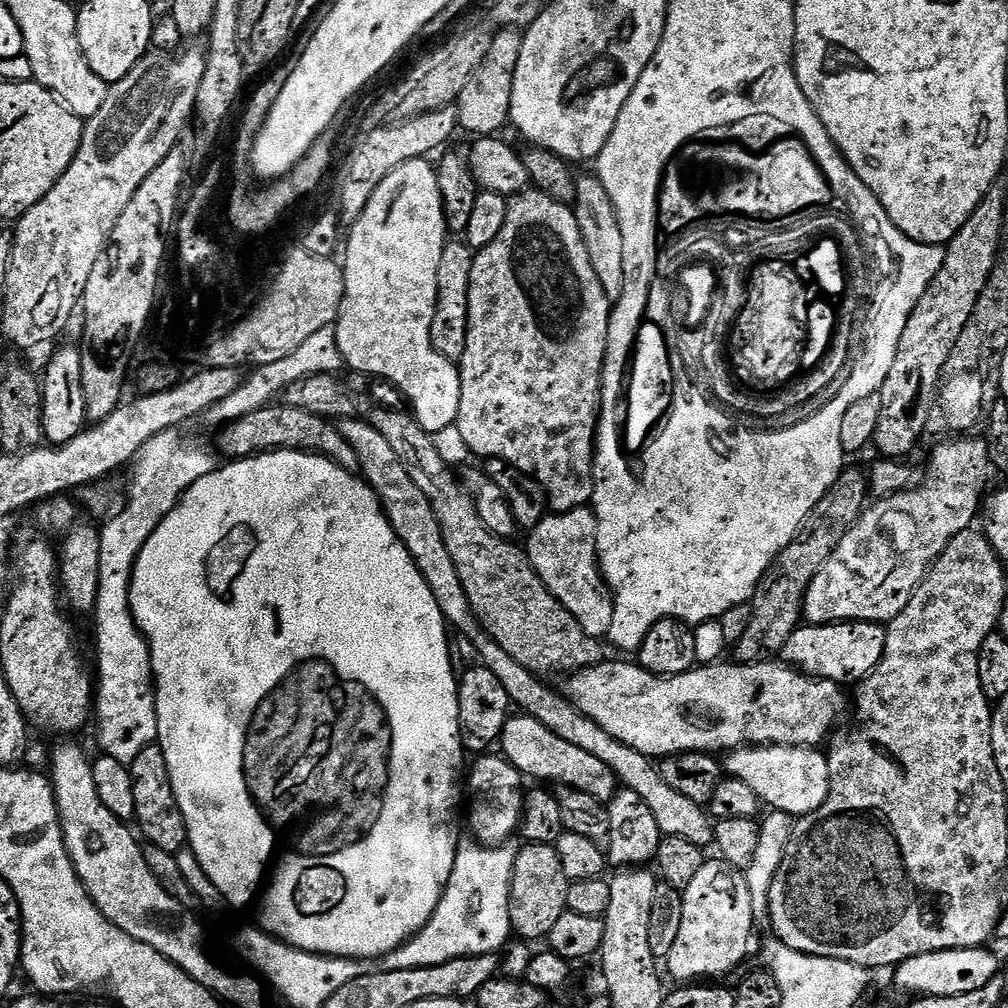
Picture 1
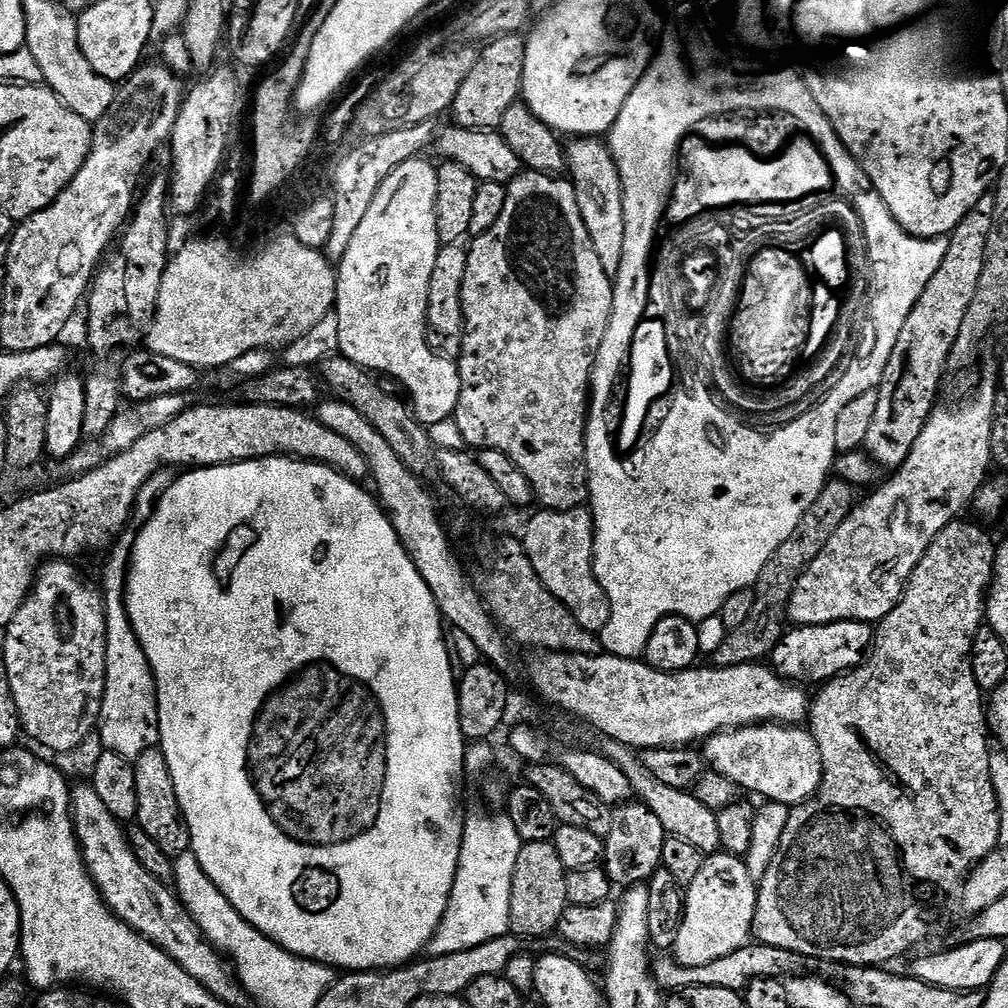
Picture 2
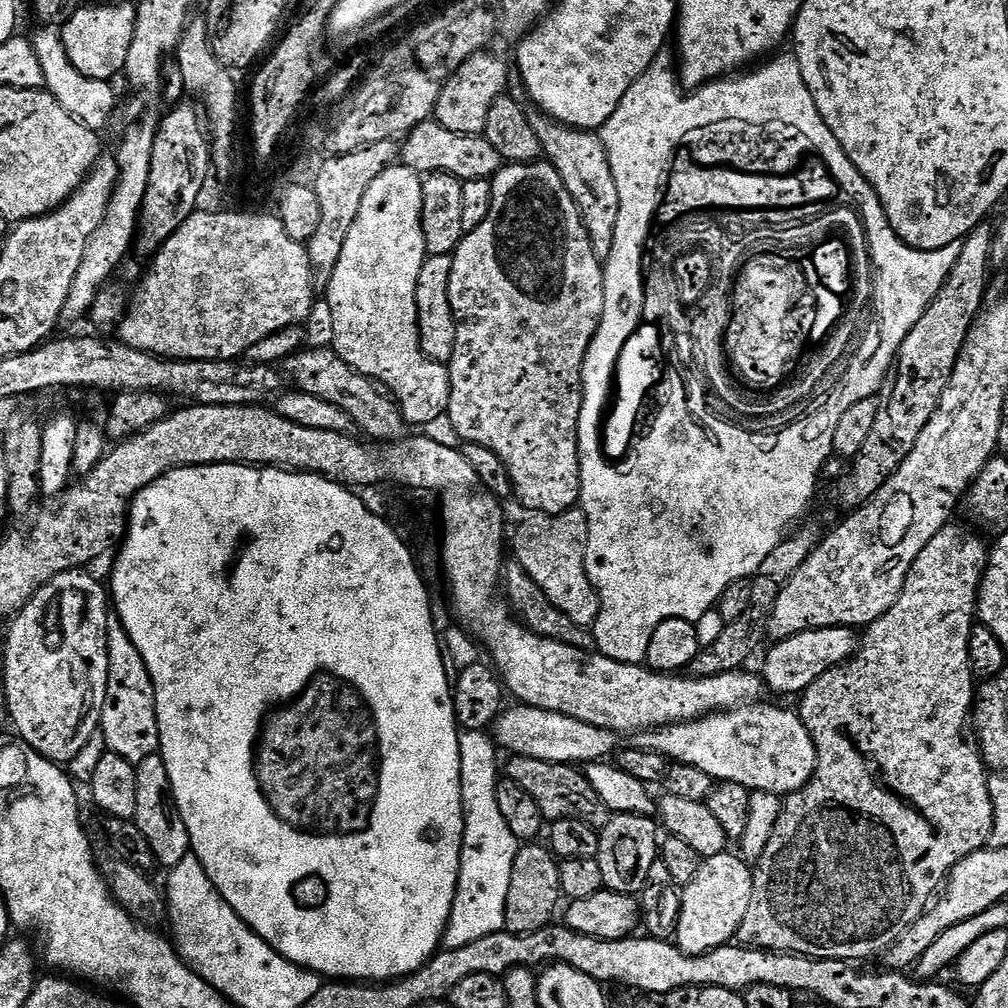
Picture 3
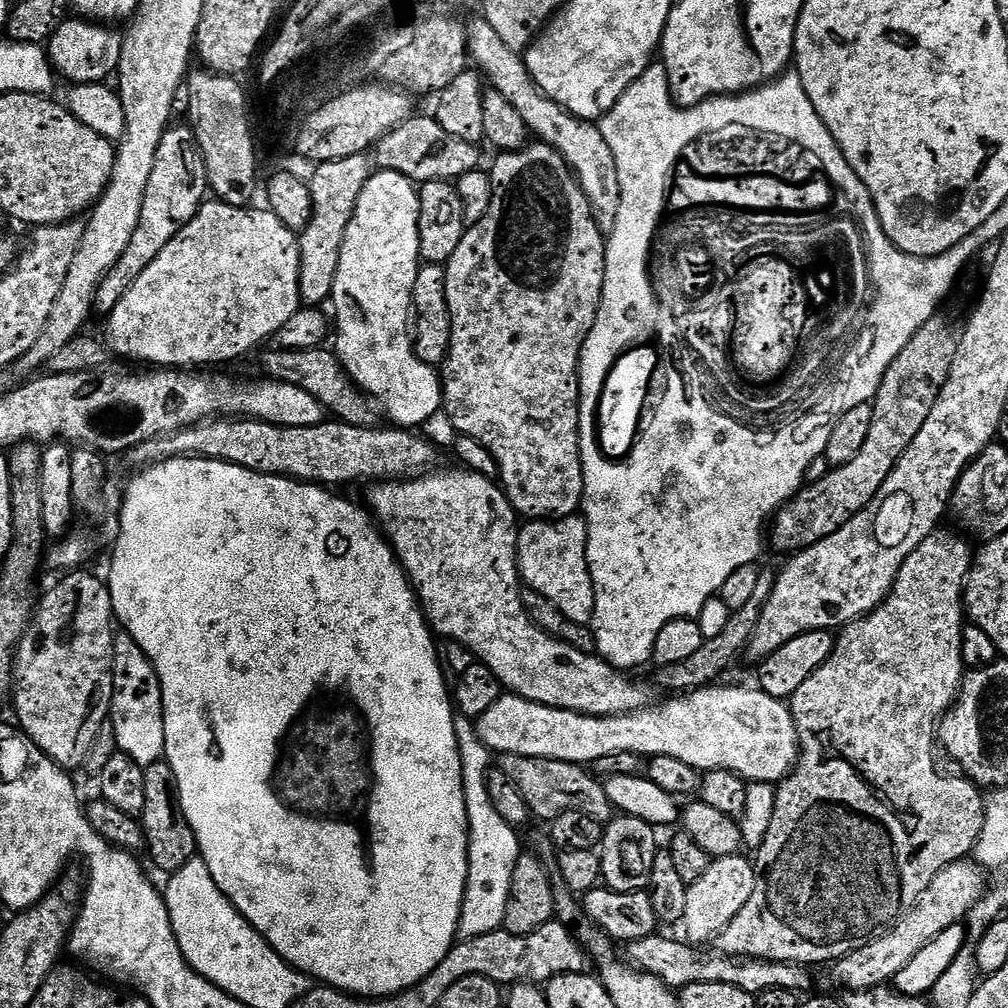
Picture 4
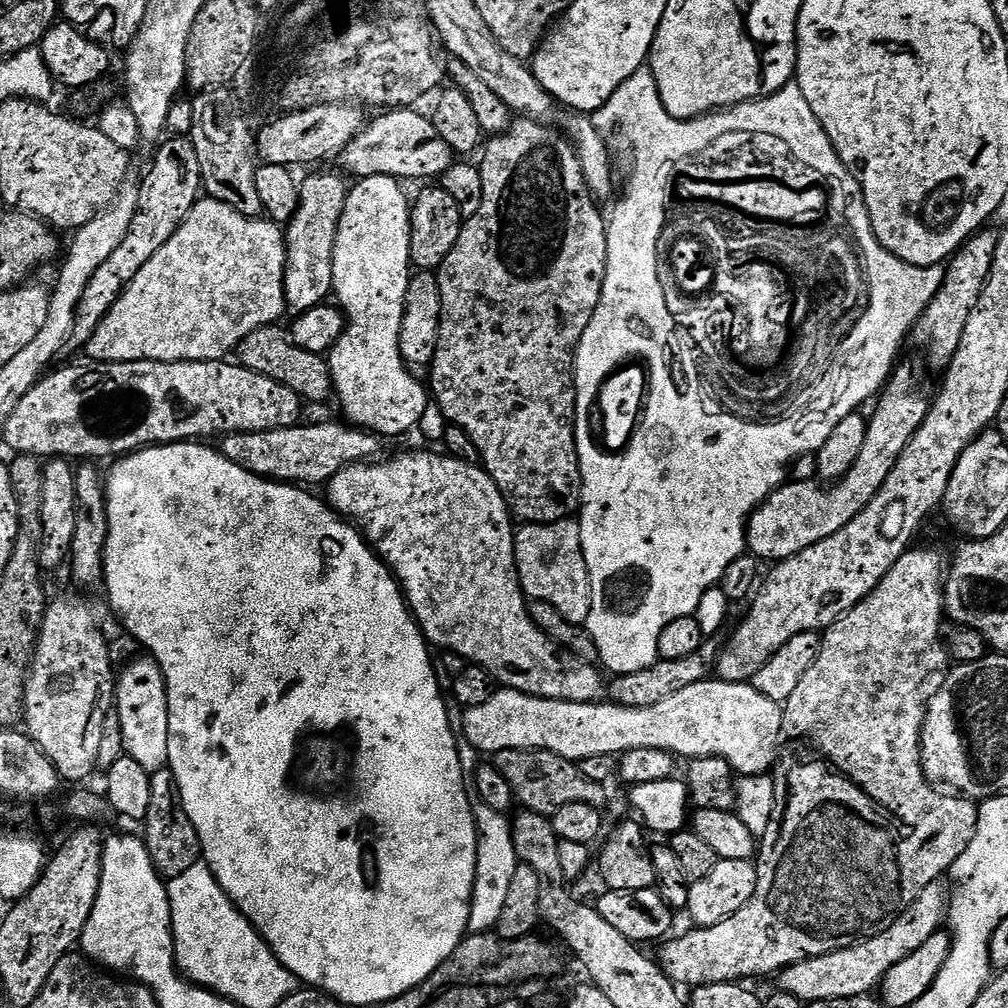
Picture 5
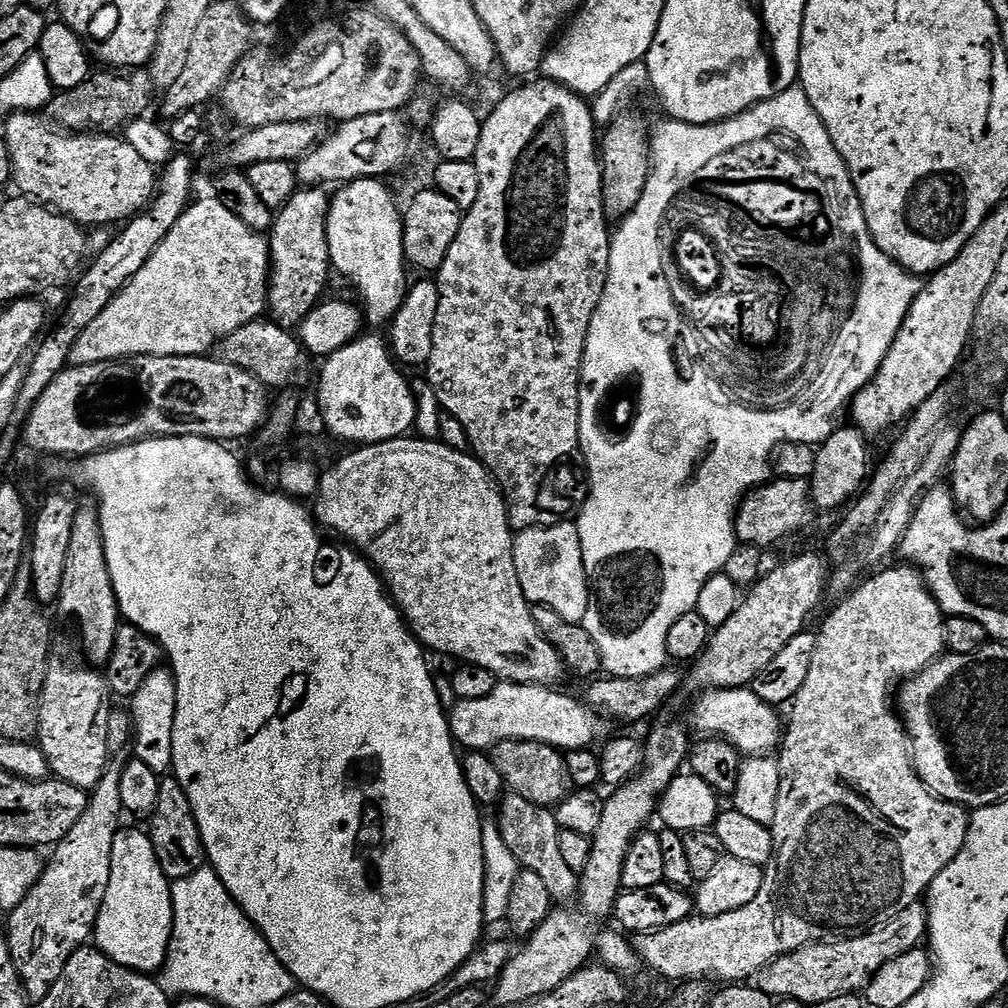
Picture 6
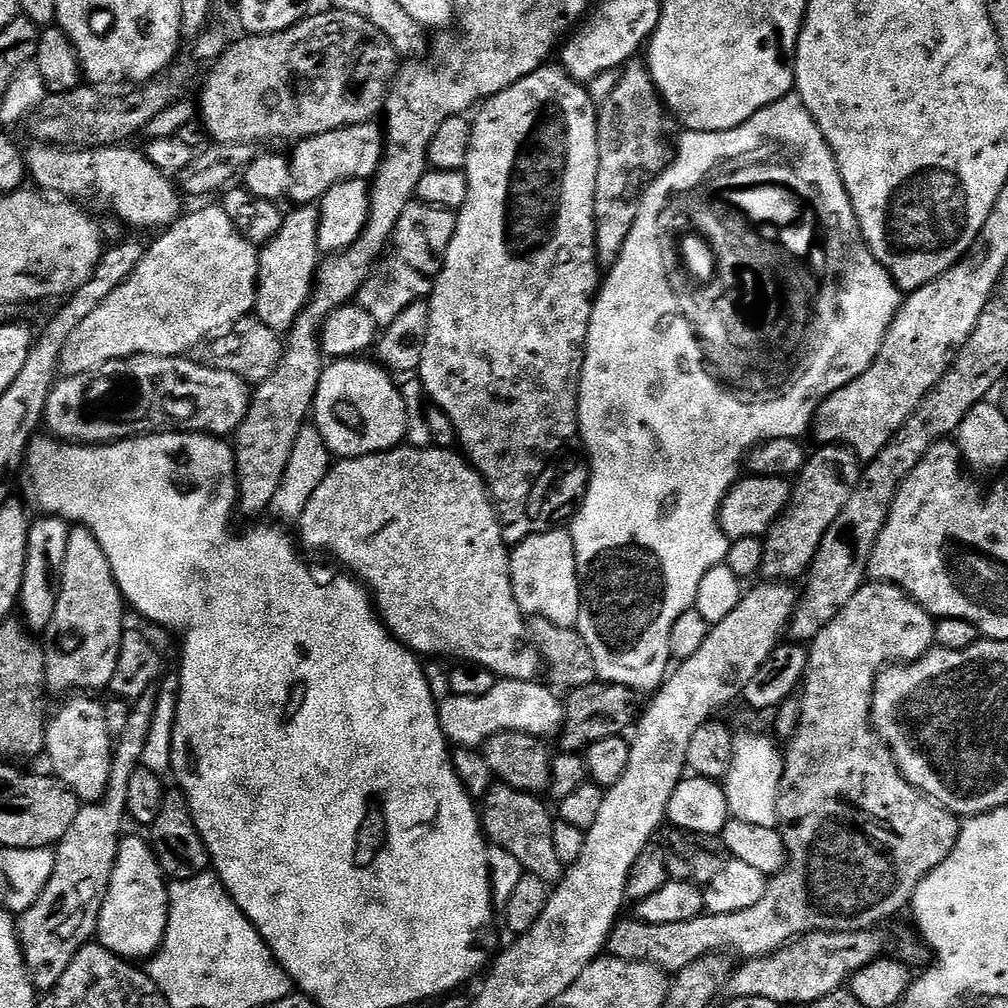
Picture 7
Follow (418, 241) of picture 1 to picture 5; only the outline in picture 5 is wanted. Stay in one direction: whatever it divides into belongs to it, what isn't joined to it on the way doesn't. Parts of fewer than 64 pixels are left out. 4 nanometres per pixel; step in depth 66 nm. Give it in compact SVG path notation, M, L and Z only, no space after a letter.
M365 176L357 179L348 189L346 206L342 210L342 218L338 226L338 238L334 242L334 282L332 291L335 303L338 305L347 324L331 351L327 353L328 369L332 371L332 386L335 399L340 399L340 408L344 411L343 419L349 425L362 428L366 432L374 432L381 438L387 436L400 436L403 432L408 432L417 427L422 418L422 414L429 406L430 392L427 387L420 385L420 380L412 376L413 369L405 364L400 353L400 335L402 334L402 318L404 317L404 307L406 306L406 294L408 293L408 283L414 275L414 265L410 258L410 230L412 229L412 210L410 207L410 196L404 193L405 185L393 178L393 176Z

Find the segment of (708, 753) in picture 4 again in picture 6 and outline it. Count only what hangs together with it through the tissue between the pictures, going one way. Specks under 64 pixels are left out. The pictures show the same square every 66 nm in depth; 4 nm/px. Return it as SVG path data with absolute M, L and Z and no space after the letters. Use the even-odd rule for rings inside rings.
M497 683L496 689L486 698L473 700L456 700L450 708L448 727L452 729L453 741L464 750L488 750L507 740L533 740L539 744L548 744L561 750L588 748L596 740L597 717L585 703L567 696L564 692L556 692L555 687L543 688L537 684ZM751 687L714 688L701 696L704 697L692 708L692 724L700 734L708 738L723 738L734 745L737 752L749 757L772 754L781 747L781 717L779 720L777 709L758 699Z

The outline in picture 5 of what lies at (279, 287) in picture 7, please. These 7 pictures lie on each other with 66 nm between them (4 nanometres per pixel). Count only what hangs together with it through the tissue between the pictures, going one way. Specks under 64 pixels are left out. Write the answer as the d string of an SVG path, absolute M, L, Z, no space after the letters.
M324 170L313 171L316 172L313 176L299 181L300 205L286 226L288 261L284 275L284 303L296 314L323 305L333 295L334 242L338 238L338 226L350 184L343 175L320 171Z

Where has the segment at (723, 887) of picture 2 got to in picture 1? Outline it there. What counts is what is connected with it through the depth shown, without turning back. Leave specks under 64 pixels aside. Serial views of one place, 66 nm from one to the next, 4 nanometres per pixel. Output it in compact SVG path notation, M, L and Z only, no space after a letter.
M707 859L682 893L682 923L664 966L680 984L732 971L747 956L752 930L756 926L753 898L744 872L722 859Z

